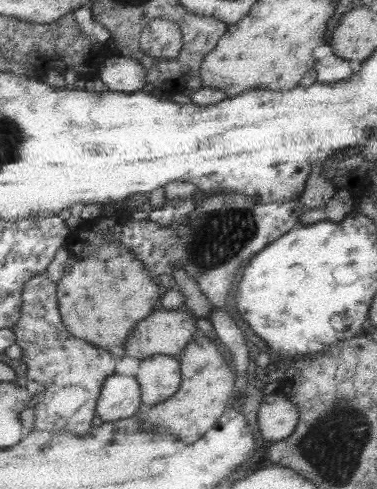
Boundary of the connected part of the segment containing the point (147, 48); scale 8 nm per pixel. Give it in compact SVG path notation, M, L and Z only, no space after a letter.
M164 18L151 21L141 37L143 52L158 60L175 58L184 45L181 27Z

